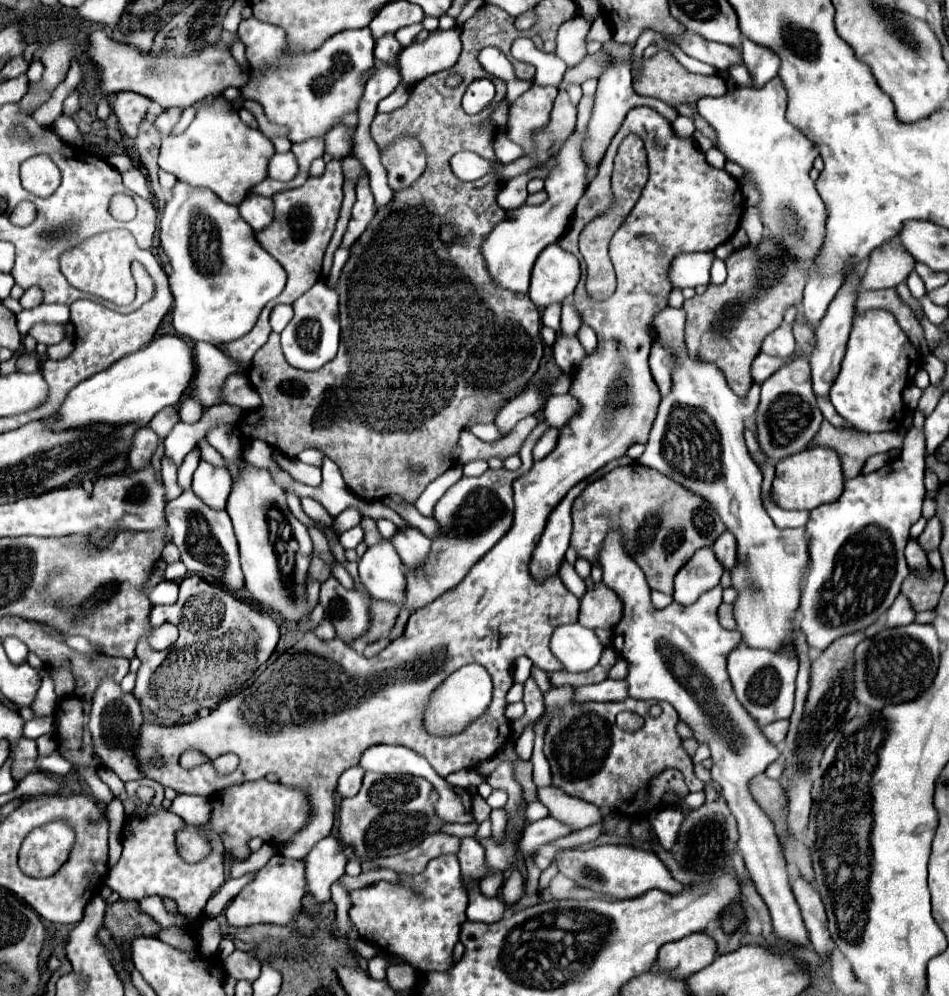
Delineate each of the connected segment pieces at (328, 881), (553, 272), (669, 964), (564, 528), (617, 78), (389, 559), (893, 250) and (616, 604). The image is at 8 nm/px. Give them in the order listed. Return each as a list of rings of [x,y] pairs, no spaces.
[[[328,835],[322,841],[318,841],[316,847],[308,853],[308,857],[306,857],[306,885],[318,901],[330,899],[330,885],[344,875],[346,863],[348,863],[348,855],[344,853],[344,845],[334,835]]]
[[[558,243],[548,245],[534,263],[530,281],[530,299],[538,309],[550,303],[562,303],[576,289],[580,279],[580,263]]]
[[[692,933],[684,939],[670,941],[660,947],[658,957],[654,961],[654,969],[658,973],[666,973],[668,977],[690,977],[692,973],[708,967],[716,957],[716,943],[706,933]]]
[[[612,461],[608,465],[604,465],[602,469],[598,469],[596,473],[592,473],[588,479],[580,481],[578,485],[574,485],[566,497],[556,505],[556,509],[550,513],[548,517],[548,523],[546,523],[546,529],[534,549],[534,555],[532,555],[532,561],[530,561],[530,573],[536,577],[536,579],[544,579],[544,577],[550,577],[550,575],[556,575],[558,573],[558,567],[564,559],[564,553],[570,545],[570,533],[572,533],[572,517],[570,517],[570,507],[572,507],[572,501],[584,491],[584,487],[600,477],[604,477],[608,471],[612,471],[614,465]]]
[[[614,61],[610,67],[606,67],[598,79],[598,91],[596,91],[596,103],[594,103],[594,113],[592,119],[588,123],[588,133],[586,133],[586,147],[584,147],[584,155],[588,159],[590,165],[590,175],[588,179],[592,179],[596,175],[596,167],[600,165],[600,159],[604,157],[612,137],[616,135],[620,123],[624,121],[626,113],[636,107],[636,105],[648,105],[654,107],[660,115],[664,115],[666,119],[676,119],[678,113],[674,109],[670,109],[666,103],[658,101],[658,99],[646,99],[636,95],[636,91],[632,89],[632,75],[630,75],[630,65],[628,61]]]
[[[382,539],[360,559],[360,579],[372,599],[402,605],[406,599],[406,575],[390,539]]]
[[[890,239],[870,253],[866,275],[860,289],[890,289],[906,281],[914,271],[914,257],[898,239]]]
[[[602,581],[594,583],[592,589],[586,589],[586,593],[580,599],[580,617],[578,623],[596,629],[612,629],[618,625],[622,617],[622,605],[620,599],[612,589],[608,589]]]

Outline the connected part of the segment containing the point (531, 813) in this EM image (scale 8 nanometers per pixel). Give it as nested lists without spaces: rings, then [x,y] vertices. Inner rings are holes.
[[[540,801],[530,803],[528,809],[526,809],[526,819],[532,823],[532,821],[538,821],[538,819],[542,819],[542,817],[548,817],[548,809],[546,809],[546,805],[542,805]]]

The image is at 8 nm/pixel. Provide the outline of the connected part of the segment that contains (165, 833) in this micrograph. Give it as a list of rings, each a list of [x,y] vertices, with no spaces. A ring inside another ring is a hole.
[[[128,781],[126,783],[126,793],[132,801],[136,801],[136,791],[138,787],[152,787],[154,789],[154,797],[150,803],[142,803],[140,811],[136,813],[142,821],[134,823],[134,829],[128,831],[122,839],[124,851],[120,861],[110,869],[108,877],[106,877],[106,885],[112,887],[114,891],[120,891],[122,899],[132,899],[132,901],[142,901],[144,897],[168,897],[172,899],[178,907],[180,913],[188,915],[188,917],[200,917],[204,911],[204,905],[208,901],[208,897],[226,881],[224,877],[224,857],[222,857],[222,843],[218,841],[218,837],[212,837],[214,841],[214,853],[210,853],[204,861],[196,863],[196,865],[188,865],[184,863],[178,853],[176,853],[176,845],[174,845],[174,835],[178,829],[182,829],[182,819],[174,813],[168,813],[162,807],[162,799],[164,799],[164,787],[156,781]],[[154,805],[156,811],[148,813],[146,807]]]

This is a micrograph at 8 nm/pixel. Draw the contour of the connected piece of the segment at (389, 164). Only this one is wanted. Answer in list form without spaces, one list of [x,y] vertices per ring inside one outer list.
[[[396,137],[394,143],[380,151],[380,157],[394,193],[408,189],[426,169],[426,151],[416,137]]]

